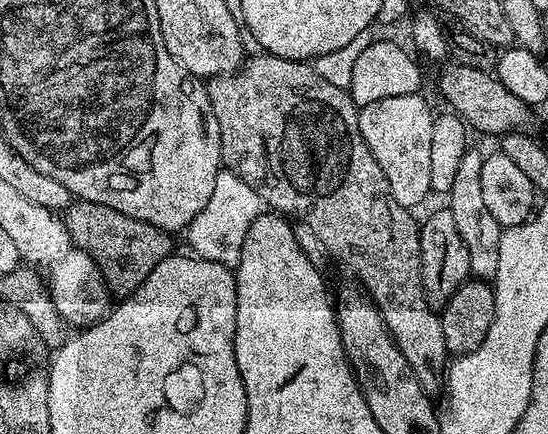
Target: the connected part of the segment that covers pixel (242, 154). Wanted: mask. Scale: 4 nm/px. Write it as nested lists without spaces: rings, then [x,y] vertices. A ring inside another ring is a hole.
[[[260,54],[258,56],[247,56],[240,68],[227,73],[226,76],[210,77],[206,85],[209,94],[209,102],[213,106],[213,114],[217,118],[217,126],[221,130],[221,150],[223,151],[222,167],[228,172],[237,174],[241,182],[246,182],[248,186],[253,186],[257,194],[263,200],[268,209],[282,214],[284,217],[292,218],[296,221],[305,223],[314,234],[321,240],[330,259],[340,264],[343,268],[348,268],[352,272],[354,279],[358,281],[364,292],[371,297],[377,306],[385,326],[389,330],[391,337],[397,342],[397,350],[405,354],[405,360],[409,362],[410,368],[417,375],[417,380],[421,382],[422,388],[428,394],[435,394],[435,391],[442,389],[445,380],[446,366],[449,362],[449,353],[445,346],[445,330],[441,330],[441,316],[436,309],[429,306],[425,298],[425,290],[421,286],[421,242],[419,241],[418,219],[414,220],[412,213],[401,207],[393,198],[389,190],[389,182],[385,174],[381,174],[381,166],[377,166],[377,158],[367,151],[361,134],[359,133],[359,108],[351,101],[350,91],[346,88],[338,88],[332,83],[325,81],[315,69],[314,63],[301,60],[290,60],[270,54]]]

